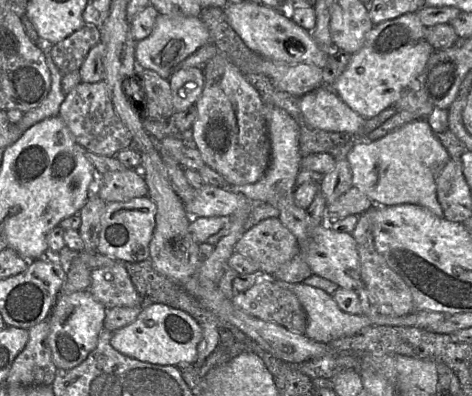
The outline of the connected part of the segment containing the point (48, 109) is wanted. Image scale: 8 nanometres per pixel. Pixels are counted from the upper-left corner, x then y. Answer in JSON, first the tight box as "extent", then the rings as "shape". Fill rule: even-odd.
{"extent":[17,46,66,132],"shape":[[[51,46],[43,51],[51,77],[50,91],[39,107],[23,114],[22,119],[17,124],[22,132],[25,132],[30,127],[44,119],[59,116],[60,114],[61,105],[66,96],[61,86],[63,74],[55,65],[50,54],[50,49]]]}

